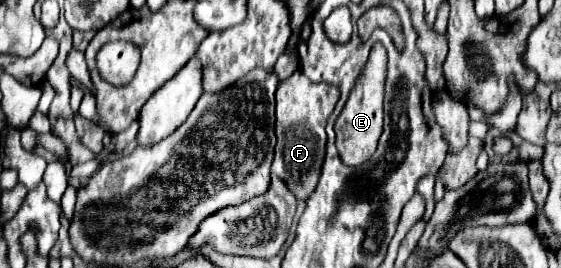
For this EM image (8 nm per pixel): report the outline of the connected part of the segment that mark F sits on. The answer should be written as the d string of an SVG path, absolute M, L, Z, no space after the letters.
M294 72L290 78L278 84L276 90L276 154L272 162L272 174L280 176L298 200L308 200L326 154L326 122L338 102L338 88L330 84L314 84L302 72Z

